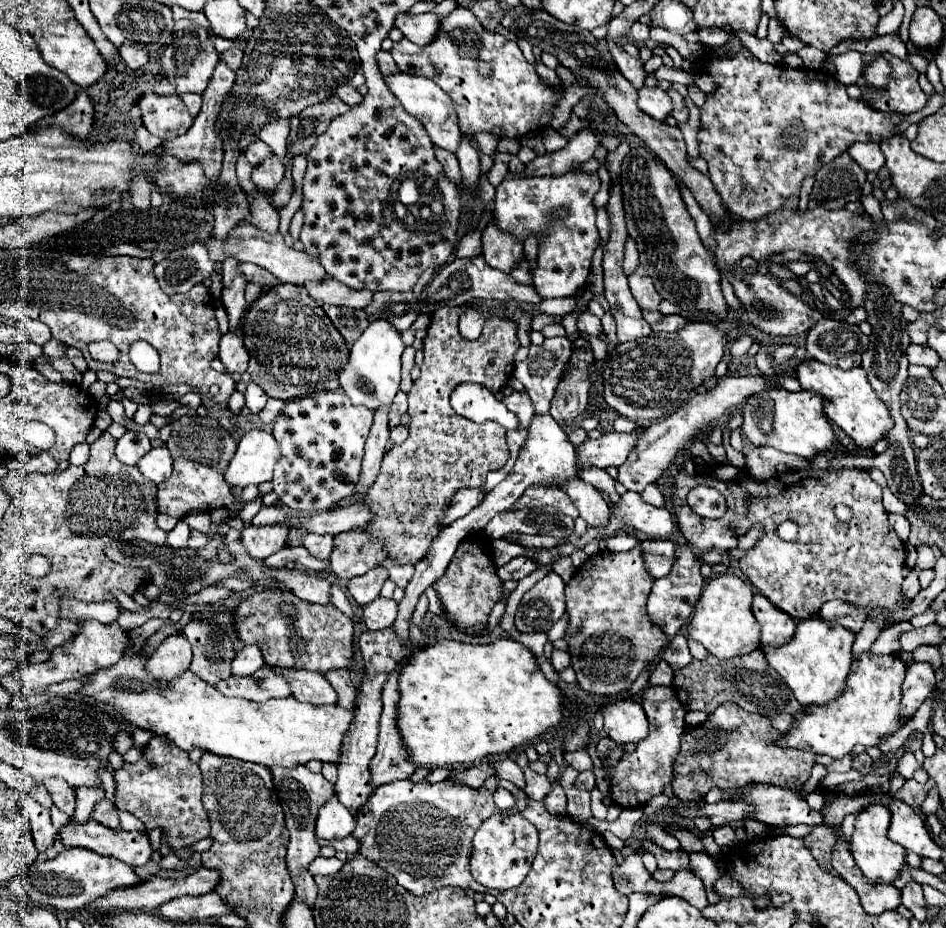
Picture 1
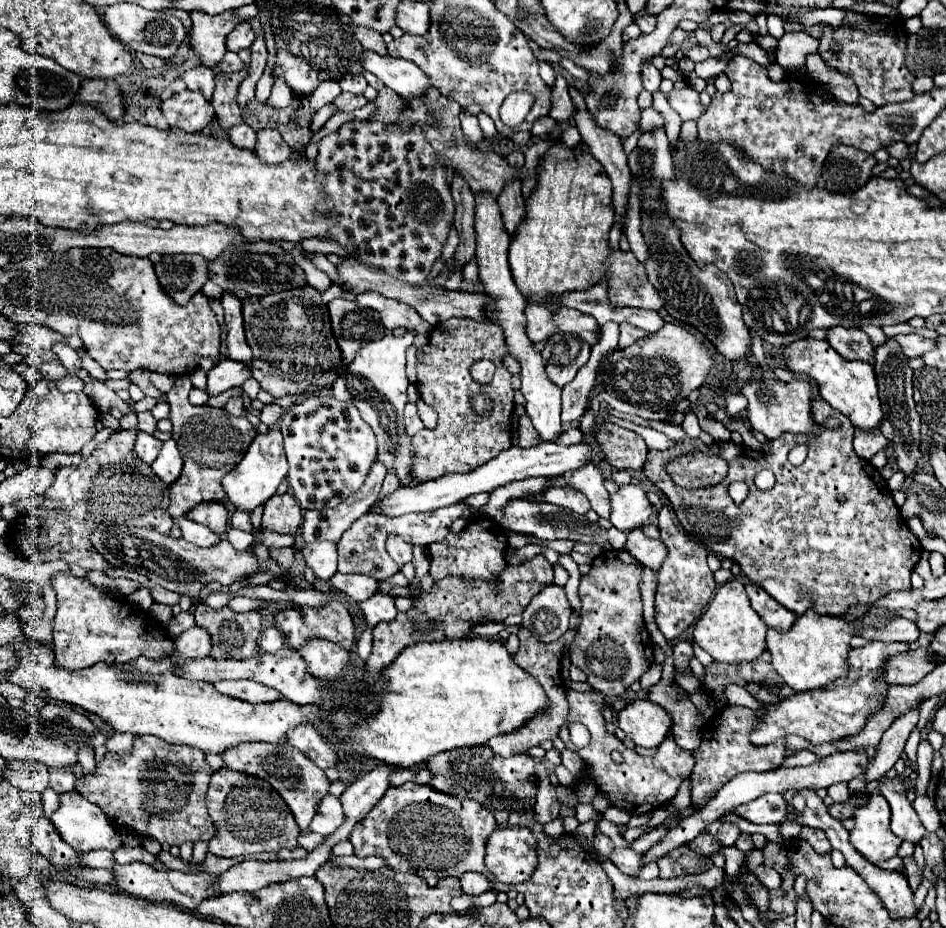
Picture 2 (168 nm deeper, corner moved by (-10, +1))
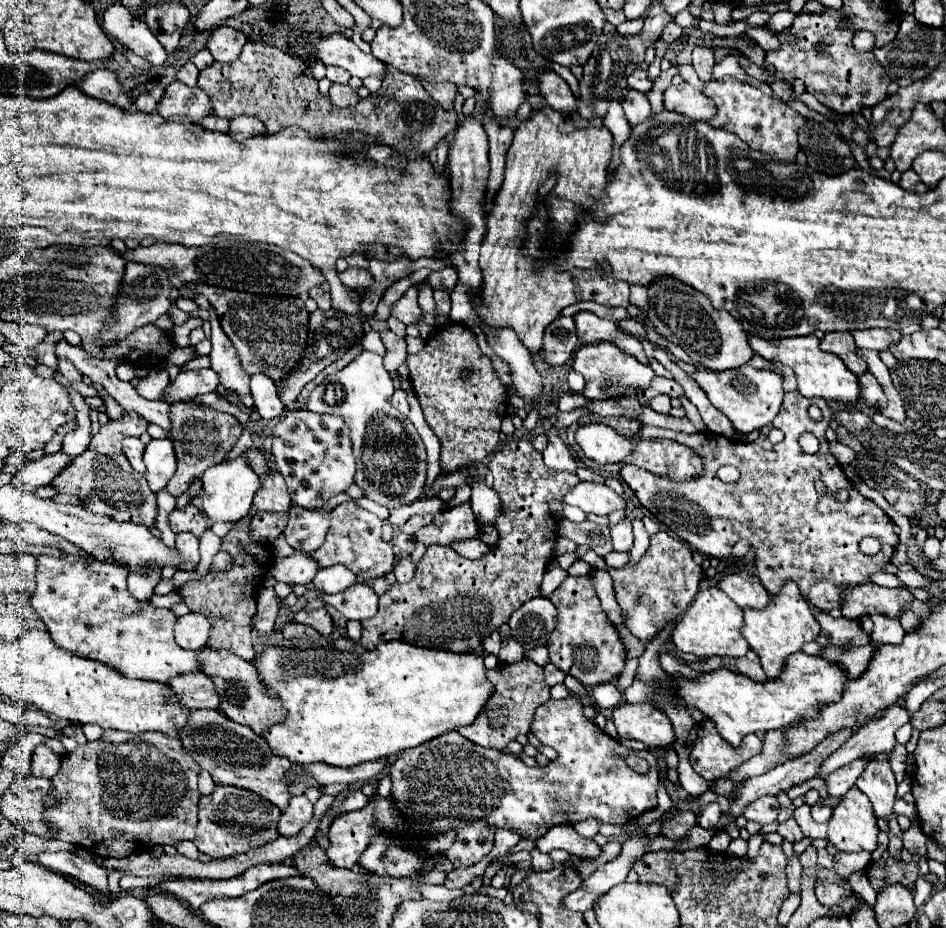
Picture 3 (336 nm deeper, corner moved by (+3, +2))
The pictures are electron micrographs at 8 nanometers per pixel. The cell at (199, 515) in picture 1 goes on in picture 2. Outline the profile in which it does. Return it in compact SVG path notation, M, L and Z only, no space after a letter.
M203 502L187 516L199 524L207 524L207 528L211 528L215 534L223 534L227 530L227 510L221 502Z

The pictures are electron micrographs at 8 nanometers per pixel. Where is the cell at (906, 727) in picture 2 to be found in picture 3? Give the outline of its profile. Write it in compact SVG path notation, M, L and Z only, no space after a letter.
M860 757L852 763L840 767L840 771L834 771L832 775L828 775L828 779L824 779L828 795L830 797L842 797L856 783L856 779L860 777L860 773L864 771L866 765L868 765L868 759Z

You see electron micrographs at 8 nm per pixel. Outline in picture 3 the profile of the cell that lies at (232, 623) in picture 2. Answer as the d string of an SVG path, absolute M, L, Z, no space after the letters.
M246 515L222 539L222 549L232 555L230 569L216 571L214 567L210 567L202 579L190 579L178 591L184 597L190 611L202 613L210 619L212 629L210 629L208 645L214 649L230 649L246 661L250 661L256 655L254 643L252 643L252 617L256 615L256 593L258 593L262 575L268 573L274 557L270 545L252 541L250 519L252 517Z

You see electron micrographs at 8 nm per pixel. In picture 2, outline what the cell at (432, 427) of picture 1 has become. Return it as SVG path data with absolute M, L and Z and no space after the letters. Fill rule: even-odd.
M449 318L431 330L429 346L431 350L421 362L417 362L417 390L421 400L437 412L439 420L433 430L421 430L411 438L411 478L417 484L437 480L451 472L471 472L511 446L513 388L511 372L503 364L503 358L509 356L509 350L501 326L479 324L469 318ZM483 358L491 360L497 368L489 384L475 382L469 372L471 366ZM481 388L495 388L495 410L491 416L477 416L469 408L469 398Z

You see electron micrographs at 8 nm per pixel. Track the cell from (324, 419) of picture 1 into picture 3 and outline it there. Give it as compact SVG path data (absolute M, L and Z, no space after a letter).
M286 411L274 427L272 455L276 469L286 479L292 501L306 509L322 507L330 497L344 493L354 483L356 463L350 431L340 417L312 411Z

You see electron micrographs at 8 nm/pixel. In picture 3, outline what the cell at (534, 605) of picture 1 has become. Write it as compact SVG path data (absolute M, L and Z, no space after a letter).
M536 597L524 603L510 617L512 639L524 649L534 649L546 645L556 627L556 607L546 597Z

